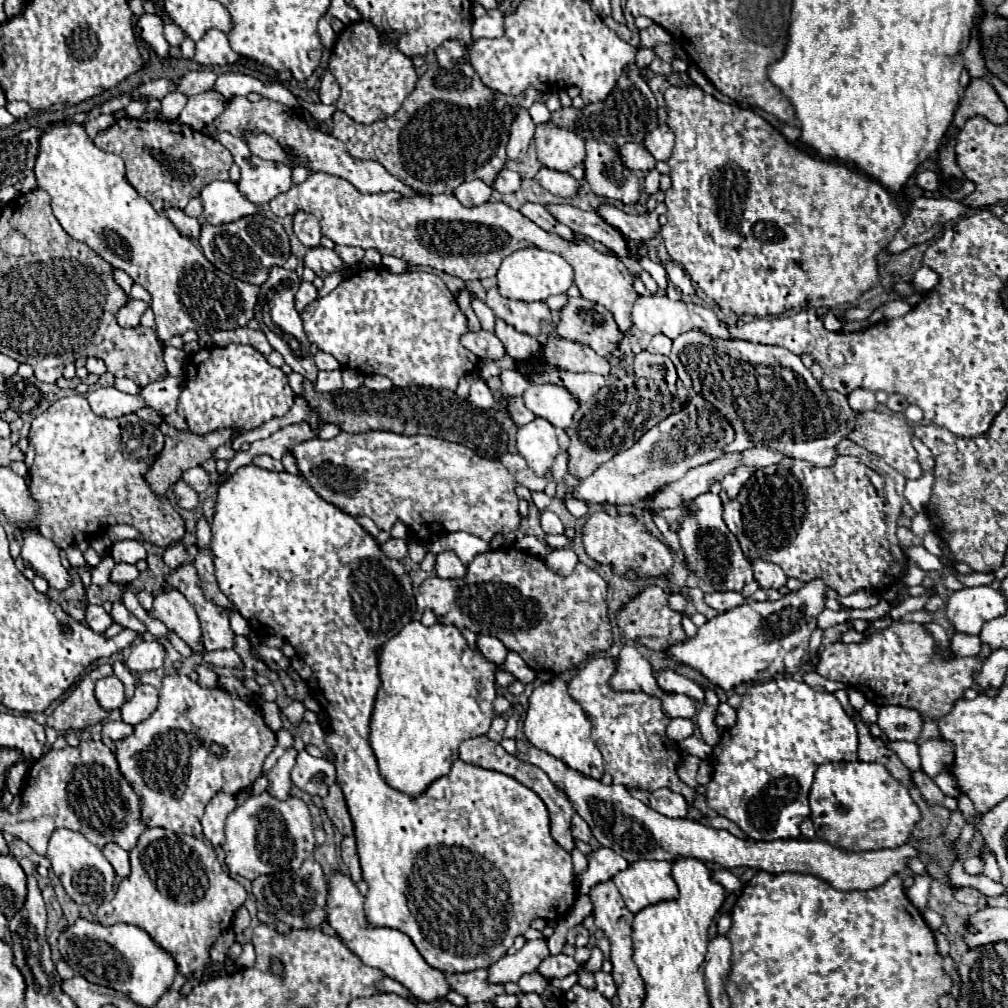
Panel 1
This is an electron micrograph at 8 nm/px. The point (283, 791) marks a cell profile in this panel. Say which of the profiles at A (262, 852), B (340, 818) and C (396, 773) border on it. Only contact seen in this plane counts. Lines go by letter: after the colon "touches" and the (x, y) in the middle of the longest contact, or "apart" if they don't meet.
A: touches (277, 797)
B: apart
C: apart

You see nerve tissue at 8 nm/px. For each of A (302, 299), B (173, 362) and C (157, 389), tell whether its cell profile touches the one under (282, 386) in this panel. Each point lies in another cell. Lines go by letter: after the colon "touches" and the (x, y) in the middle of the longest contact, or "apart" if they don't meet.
A: apart
B: touches (184, 365)
C: touches (180, 392)

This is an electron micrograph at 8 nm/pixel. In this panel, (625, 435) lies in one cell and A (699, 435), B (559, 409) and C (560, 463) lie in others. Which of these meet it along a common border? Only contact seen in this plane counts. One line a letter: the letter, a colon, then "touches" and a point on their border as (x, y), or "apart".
A: touches (635, 442)
B: touches (572, 417)
C: touches (567, 462)

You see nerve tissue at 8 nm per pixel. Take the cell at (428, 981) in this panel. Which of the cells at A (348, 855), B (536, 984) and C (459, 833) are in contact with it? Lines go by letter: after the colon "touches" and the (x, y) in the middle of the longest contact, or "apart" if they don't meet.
A: touches (350, 877)
B: apart
C: touches (403, 933)

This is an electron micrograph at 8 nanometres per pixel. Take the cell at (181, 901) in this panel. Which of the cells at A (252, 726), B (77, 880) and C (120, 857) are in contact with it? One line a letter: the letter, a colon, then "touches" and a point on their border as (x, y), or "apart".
A: touches (173, 831)
B: touches (107, 898)
C: touches (130, 866)

